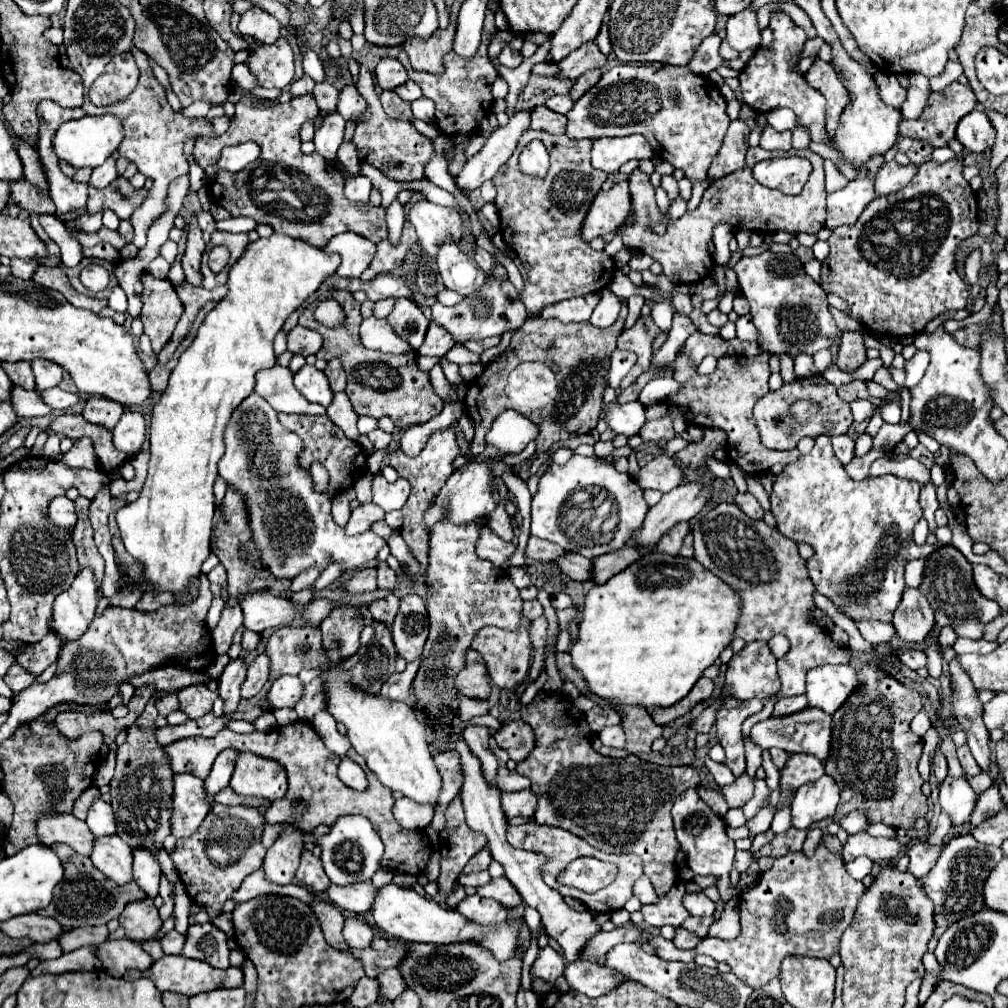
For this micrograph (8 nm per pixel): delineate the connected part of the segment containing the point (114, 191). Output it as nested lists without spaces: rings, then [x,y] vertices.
[[[122,176],[116,178],[108,188],[104,190],[92,190],[90,188],[90,198],[88,198],[88,214],[102,212],[106,208],[114,210],[118,218],[130,218],[132,212],[146,200],[148,190],[146,188],[132,188],[128,180]]]

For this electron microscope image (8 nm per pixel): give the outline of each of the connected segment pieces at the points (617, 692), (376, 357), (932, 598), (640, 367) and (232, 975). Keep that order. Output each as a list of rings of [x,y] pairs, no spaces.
[[[654,550],[586,594],[578,636],[568,650],[572,668],[582,674],[590,692],[600,698],[616,700],[622,706],[668,708],[690,692],[702,672],[714,664],[732,640],[738,612],[740,598],[732,588],[720,582],[720,578],[700,566],[694,558],[666,556]]]
[[[332,290],[330,294],[346,310],[346,318],[348,318],[346,328],[328,330],[324,326],[320,326],[320,322],[316,322],[314,316],[312,316],[312,312],[314,312],[312,304],[302,312],[298,324],[318,332],[324,338],[324,344],[318,350],[316,356],[334,358],[334,356],[340,354],[340,358],[344,360],[344,370],[346,370],[346,378],[348,378],[346,394],[348,394],[348,398],[352,402],[354,412],[358,416],[372,416],[372,418],[390,416],[392,422],[396,424],[396,428],[402,428],[402,430],[412,426],[412,424],[426,422],[426,420],[434,418],[436,414],[440,414],[442,400],[438,398],[438,394],[434,392],[434,388],[430,384],[430,372],[420,370],[418,356],[414,352],[386,354],[386,352],[380,352],[380,350],[366,348],[362,344],[360,336],[358,336],[358,328],[360,328],[360,322],[362,322],[360,302],[356,302],[352,298],[350,290]]]
[[[946,544],[946,546],[934,550],[926,558],[924,580],[918,586],[918,590],[930,602],[930,608],[934,610],[936,626],[938,628],[944,628],[944,626],[954,628],[958,638],[980,640],[984,634],[984,626],[1002,614],[1000,606],[994,600],[984,598],[984,594],[976,588],[974,578],[972,578],[972,564],[952,544]]]
[[[638,318],[632,328],[620,334],[618,348],[630,350],[638,356],[636,366],[624,378],[622,388],[628,388],[628,384],[632,384],[644,370],[648,370],[650,360],[652,360],[652,338],[656,338],[656,334],[660,334],[660,328],[654,324],[652,318]]]
[[[162,956],[144,972],[144,976],[150,978],[154,982],[154,986],[162,992],[170,990],[170,992],[186,994],[186,996],[196,996],[200,992],[208,992],[208,990],[216,990],[216,988],[238,988],[244,982],[242,970],[236,966],[220,970],[220,968],[208,966],[206,962],[184,958],[184,956]]]

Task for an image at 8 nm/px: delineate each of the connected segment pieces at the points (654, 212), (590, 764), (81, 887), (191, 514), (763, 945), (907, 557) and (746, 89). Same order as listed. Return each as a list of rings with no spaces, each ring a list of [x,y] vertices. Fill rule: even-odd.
[[[757,146],[748,148],[745,161],[746,163],[758,163],[766,159],[790,156],[808,156],[808,160],[812,162],[812,174],[800,194],[784,196],[778,190],[762,186],[752,176],[752,168],[746,165],[742,170],[712,182],[706,188],[700,206],[696,210],[686,212],[678,220],[670,220],[664,234],[656,234],[652,230],[652,226],[662,222],[664,218],[668,218],[668,214],[662,214],[658,210],[656,200],[654,200],[654,186],[650,184],[650,178],[646,174],[642,174],[640,170],[634,170],[628,178],[634,220],[628,222],[624,228],[620,228],[624,246],[632,248],[640,254],[648,254],[656,262],[660,262],[664,268],[664,274],[668,276],[670,282],[692,284],[692,282],[700,282],[702,278],[706,278],[714,268],[712,256],[704,254],[704,250],[706,250],[706,244],[712,240],[714,228],[722,222],[728,222],[736,230],[746,228],[746,230],[760,232],[760,234],[774,234],[780,230],[808,232],[808,234],[818,232],[824,226],[824,218],[826,218],[826,190],[824,190],[824,160],[822,160],[822,156],[814,154],[808,148],[784,152],[781,150],[768,151]]]
[[[556,694],[556,696],[548,696],[548,698],[544,698],[544,700],[540,700],[540,702],[534,700],[530,706],[522,708],[522,720],[532,726],[534,736],[536,736],[536,746],[534,746],[534,750],[528,754],[526,760],[522,760],[522,762],[516,766],[516,772],[518,772],[518,774],[530,778],[530,782],[532,782],[530,788],[532,788],[534,794],[538,796],[538,806],[536,806],[534,816],[530,818],[530,822],[532,822],[532,824],[548,824],[548,826],[558,826],[558,828],[570,830],[572,834],[584,838],[590,846],[594,846],[594,848],[598,848],[598,850],[604,850],[604,852],[632,852],[632,854],[638,854],[638,856],[642,858],[642,864],[644,864],[644,874],[650,878],[652,886],[656,888],[656,894],[658,894],[658,896],[666,896],[668,890],[676,884],[676,880],[680,880],[680,874],[678,874],[678,870],[676,870],[676,860],[674,860],[674,858],[676,858],[676,852],[680,850],[680,846],[678,846],[678,840],[676,840],[676,834],[674,834],[674,828],[672,828],[672,816],[670,816],[672,802],[674,802],[674,798],[676,798],[680,792],[684,792],[686,788],[698,786],[698,776],[682,776],[682,772],[672,772],[672,768],[670,768],[670,774],[666,774],[666,768],[664,768],[664,766],[656,766],[656,764],[644,762],[644,760],[640,760],[638,756],[626,756],[626,758],[620,758],[620,760],[616,758],[616,760],[614,760],[614,758],[610,758],[610,756],[602,756],[602,754],[598,754],[598,752],[594,752],[594,748],[590,746],[588,730],[584,728],[584,726],[586,726],[584,716],[582,716],[582,714],[574,714],[574,712],[570,714],[570,704],[572,704],[570,698],[566,698],[564,694]]]
[[[54,844],[54,852],[64,862],[64,882],[60,882],[60,888],[54,890],[52,904],[48,908],[40,910],[38,914],[56,918],[62,924],[64,930],[78,928],[78,926],[106,924],[112,918],[120,918],[126,904],[146,898],[144,890],[140,890],[140,886],[136,886],[134,880],[128,882],[126,886],[120,886],[120,884],[112,882],[110,878],[106,878],[104,874],[100,874],[100,870],[96,870],[92,866],[90,858],[84,858],[84,856],[76,854],[68,844]]]
[[[272,234],[270,238],[258,238],[256,242],[250,242],[244,250],[244,254],[238,258],[238,262],[232,266],[230,274],[228,274],[228,294],[214,306],[214,310],[210,310],[204,318],[204,322],[200,324],[192,344],[182,352],[180,360],[178,360],[178,366],[172,370],[170,374],[170,382],[166,386],[166,390],[162,392],[160,400],[154,404],[152,408],[152,416],[150,416],[150,464],[148,464],[148,476],[146,476],[146,482],[144,482],[144,488],[140,492],[140,498],[132,504],[126,504],[124,508],[120,508],[116,512],[116,522],[118,522],[118,528],[120,528],[120,538],[128,550],[128,554],[138,560],[142,564],[142,572],[144,572],[144,580],[148,586],[152,586],[152,592],[154,594],[162,594],[162,592],[170,592],[174,596],[182,596],[200,576],[200,568],[204,564],[204,560],[210,556],[210,534],[212,534],[212,516],[214,516],[214,480],[218,476],[218,460],[220,456],[224,454],[224,430],[230,422],[230,416],[232,412],[236,410],[236,406],[248,398],[248,394],[254,390],[254,376],[260,368],[268,368],[274,364],[274,350],[272,350],[272,340],[276,336],[276,332],[282,328],[284,320],[308,298],[312,296],[320,282],[334,274],[336,266],[340,264],[340,258],[336,258],[336,254],[332,256],[326,256],[324,252],[320,252],[318,246],[310,246],[306,242],[300,242],[300,240],[294,240],[294,238],[288,238],[284,234]]]
[[[822,840],[812,856],[806,856],[802,850],[798,850],[776,858],[774,866],[760,874],[756,886],[740,894],[738,904],[742,932],[734,940],[706,936],[692,950],[678,950],[662,936],[650,936],[646,942],[662,960],[694,962],[698,954],[708,954],[716,962],[730,964],[732,974],[738,980],[752,988],[760,988],[778,976],[784,956],[796,954],[830,960],[830,956],[838,952],[840,938],[854,918],[862,892],[864,884],[846,872],[846,862],[842,856],[830,852]]]
[[[818,436],[816,446],[810,454],[800,456],[796,462],[788,464],[774,480],[774,490],[770,496],[770,510],[778,522],[778,530],[794,540],[806,542],[814,548],[814,556],[806,560],[808,574],[814,582],[816,592],[830,598],[840,612],[850,620],[884,620],[890,622],[892,614],[904,592],[904,566],[914,558],[926,558],[934,548],[916,546],[912,542],[912,528],[922,518],[922,508],[918,502],[920,484],[914,480],[904,480],[894,474],[852,480],[844,464],[836,458],[832,450],[830,436]]]
[[[776,10],[770,14],[770,30],[774,34],[774,40],[768,48],[758,48],[758,52],[752,56],[752,60],[744,66],[740,72],[740,92],[744,104],[748,104],[756,112],[768,112],[776,106],[786,106],[796,112],[798,124],[806,126],[810,130],[812,142],[828,142],[828,134],[824,132],[824,96],[816,90],[810,90],[808,82],[804,82],[804,76],[796,72],[796,62],[800,60],[800,50],[806,42],[806,32],[798,28],[788,14],[782,10]]]

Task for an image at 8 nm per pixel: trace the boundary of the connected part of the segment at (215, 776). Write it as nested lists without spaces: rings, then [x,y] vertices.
[[[224,750],[224,752],[216,758],[216,762],[214,762],[214,766],[212,766],[212,772],[210,772],[210,776],[206,778],[206,784],[204,784],[210,800],[212,800],[212,796],[214,796],[216,792],[220,792],[222,788],[228,786],[230,776],[232,776],[232,770],[234,770],[234,766],[236,766],[238,754],[240,754],[238,750]]]

